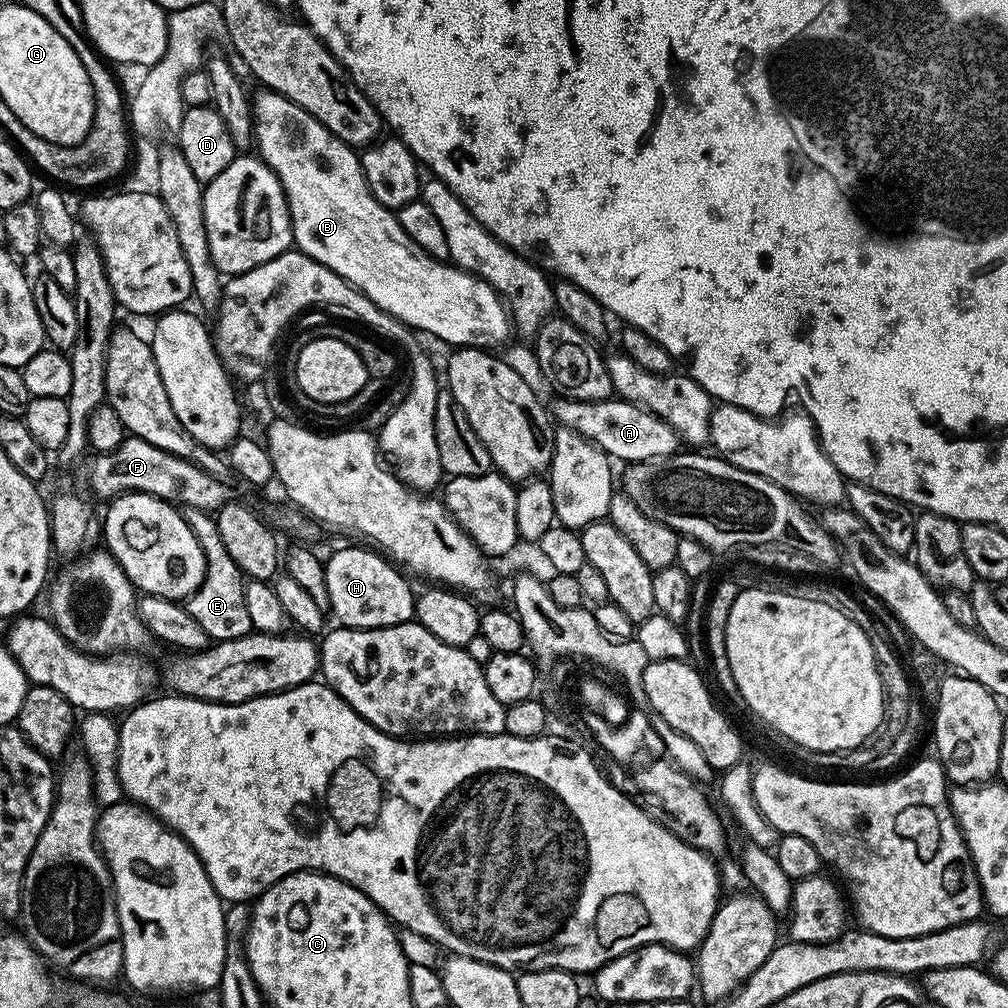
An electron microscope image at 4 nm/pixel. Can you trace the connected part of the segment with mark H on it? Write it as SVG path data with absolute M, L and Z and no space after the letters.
M337 547L325 563L331 615L333 612L340 619L337 621L346 628L385 628L409 623L416 610L416 596L404 581L405 573L379 551L368 548Z

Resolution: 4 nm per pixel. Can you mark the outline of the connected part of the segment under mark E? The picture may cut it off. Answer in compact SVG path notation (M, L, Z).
M184 508L182 515L190 530L194 530L202 546L202 554L206 558L206 574L198 590L194 590L186 600L190 618L194 618L194 622L198 622L202 630L206 630L209 641L212 642L247 636L253 631L253 626L250 613L246 611L245 581L234 558L230 558L230 554L226 554L226 546L222 546L222 538L218 534L215 519L200 508Z

